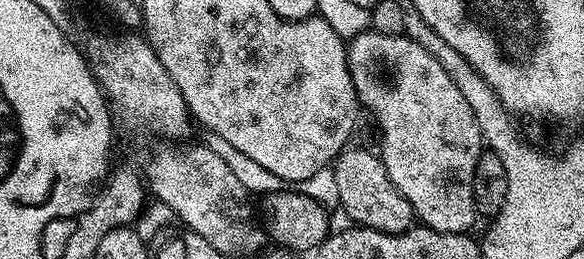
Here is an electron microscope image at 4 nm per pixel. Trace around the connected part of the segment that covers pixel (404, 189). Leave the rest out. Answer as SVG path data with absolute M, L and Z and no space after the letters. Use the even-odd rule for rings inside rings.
M363 29L354 39L349 40L346 48L346 64L350 66L350 76L352 77L352 85L358 94L358 102L363 108L366 107L374 114L374 119L378 122L378 131L382 134L382 151L380 150L380 158L384 169L388 169L388 177L392 181L392 185L396 185L396 189L408 201L408 205L412 205L415 216L425 226L436 229L440 233L452 233L453 235L461 235L469 232L470 226L476 220L476 212L474 209L474 198L472 197L472 177L476 169L476 161L480 157L480 153L484 150L484 144L480 133L480 128L476 125L475 114L472 113L471 106L465 101L464 96L456 87L456 81L452 79L444 71L440 62L432 55L423 45L417 43L404 35L385 35L373 29Z

